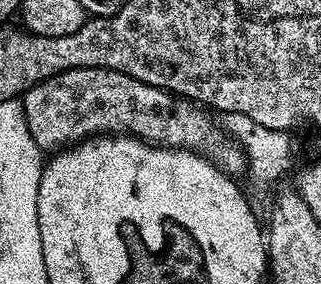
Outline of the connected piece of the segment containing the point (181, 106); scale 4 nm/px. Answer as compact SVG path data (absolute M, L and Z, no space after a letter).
M77 67L35 83L21 96L26 124L43 152L54 153L96 135L132 135L160 147L185 147L215 163L225 175L238 177L247 170L246 153L234 142L209 110L185 98L133 79L123 71Z

